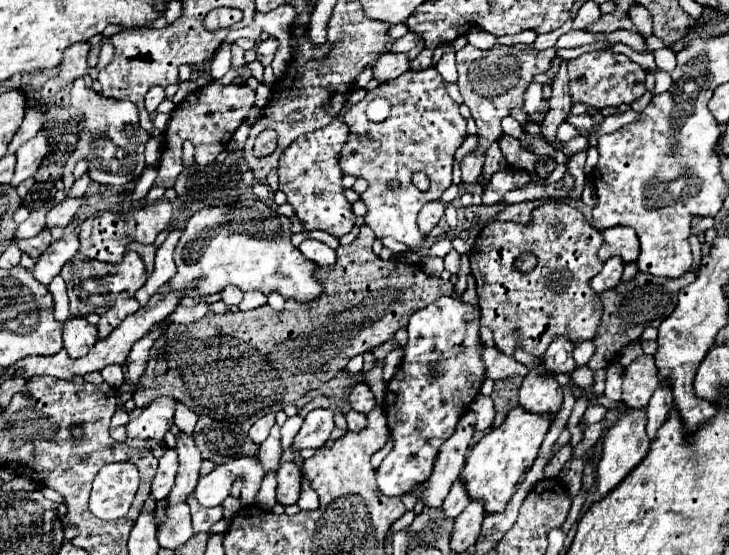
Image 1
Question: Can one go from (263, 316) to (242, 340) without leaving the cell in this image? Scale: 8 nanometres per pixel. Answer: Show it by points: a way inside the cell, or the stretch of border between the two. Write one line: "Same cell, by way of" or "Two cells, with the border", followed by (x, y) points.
Same cell, by way of (244, 337)

